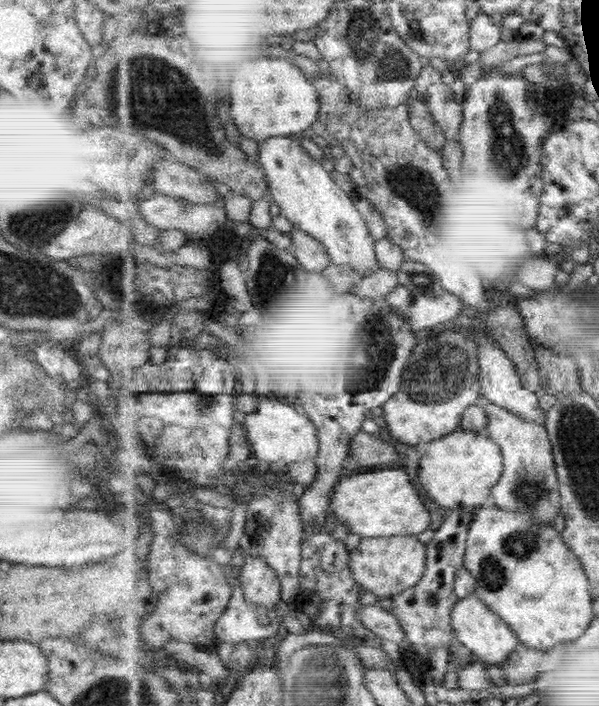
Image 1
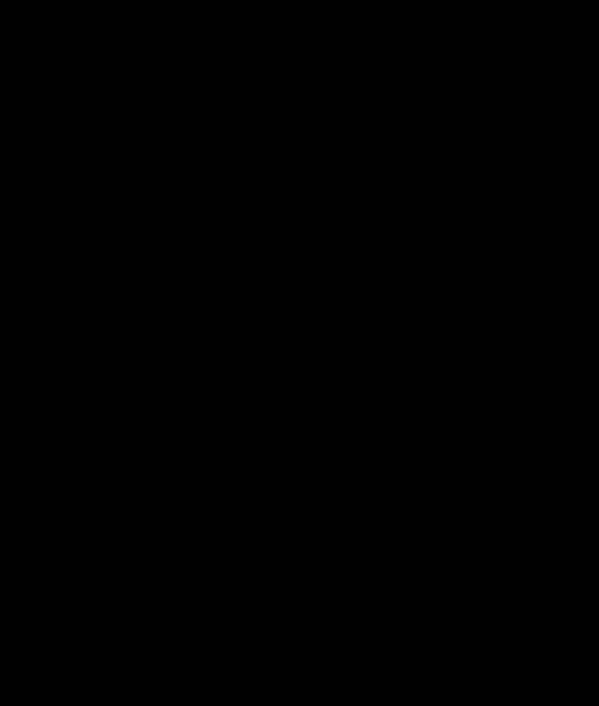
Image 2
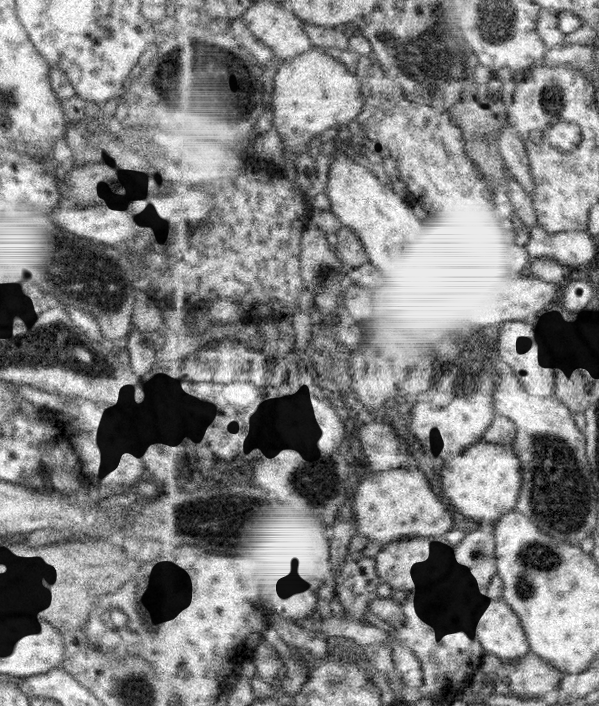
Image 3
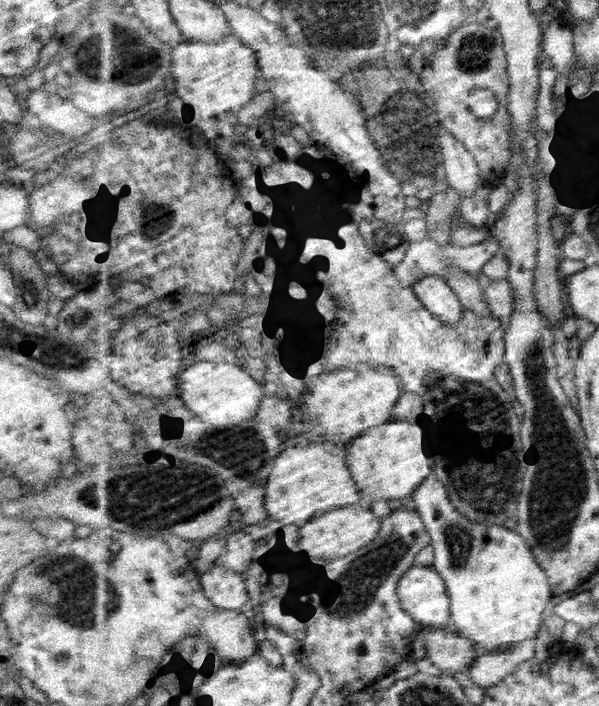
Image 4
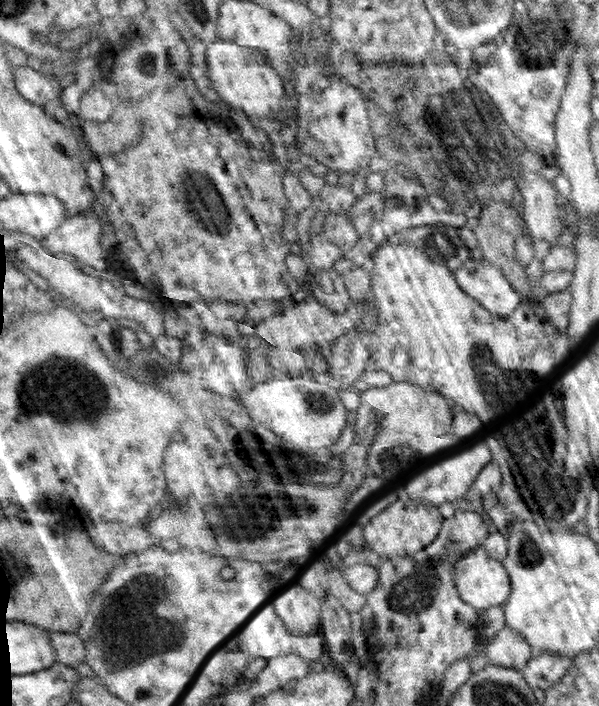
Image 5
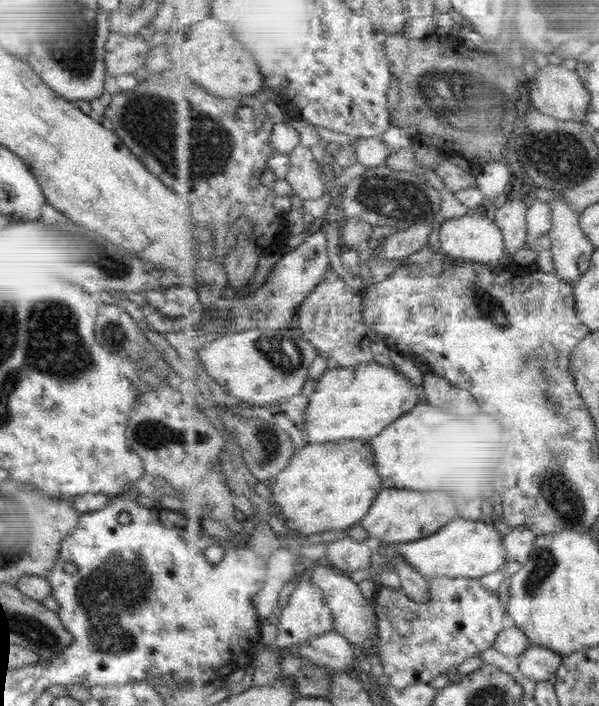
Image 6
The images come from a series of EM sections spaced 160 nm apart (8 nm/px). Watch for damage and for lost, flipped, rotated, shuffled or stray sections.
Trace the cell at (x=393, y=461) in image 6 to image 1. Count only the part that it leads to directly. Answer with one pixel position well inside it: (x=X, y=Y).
(x=460, y=471)

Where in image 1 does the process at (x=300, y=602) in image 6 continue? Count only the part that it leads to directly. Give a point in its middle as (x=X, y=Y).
(x=262, y=584)

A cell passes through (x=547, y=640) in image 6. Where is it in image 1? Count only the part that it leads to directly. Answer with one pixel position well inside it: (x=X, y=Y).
(x=525, y=570)

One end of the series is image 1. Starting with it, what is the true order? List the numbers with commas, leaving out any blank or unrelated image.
1, 3, 4, 5, 6

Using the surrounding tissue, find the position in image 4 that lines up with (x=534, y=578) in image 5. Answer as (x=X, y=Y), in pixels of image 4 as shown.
(x=463, y=589)

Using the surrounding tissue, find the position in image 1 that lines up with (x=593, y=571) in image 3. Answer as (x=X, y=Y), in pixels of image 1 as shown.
(x=556, y=564)

